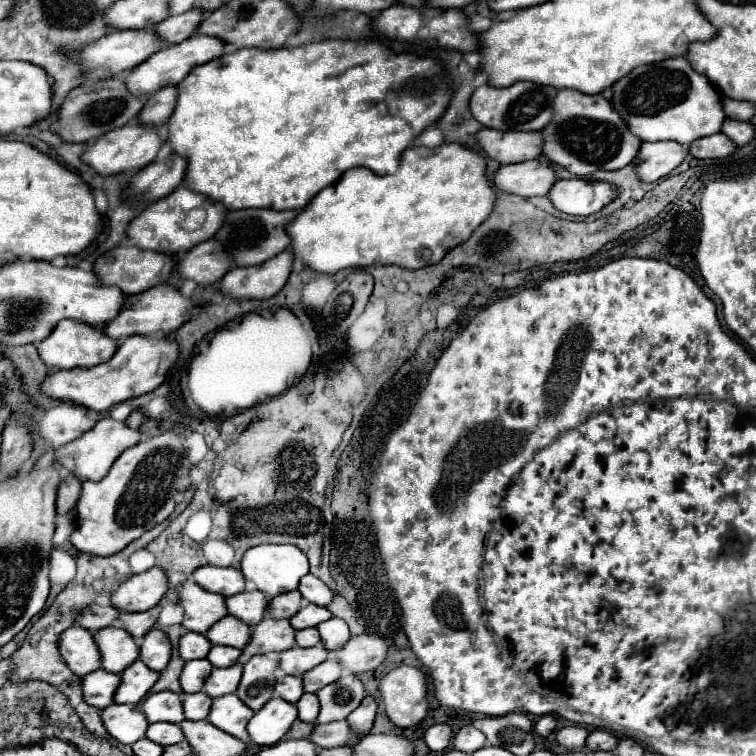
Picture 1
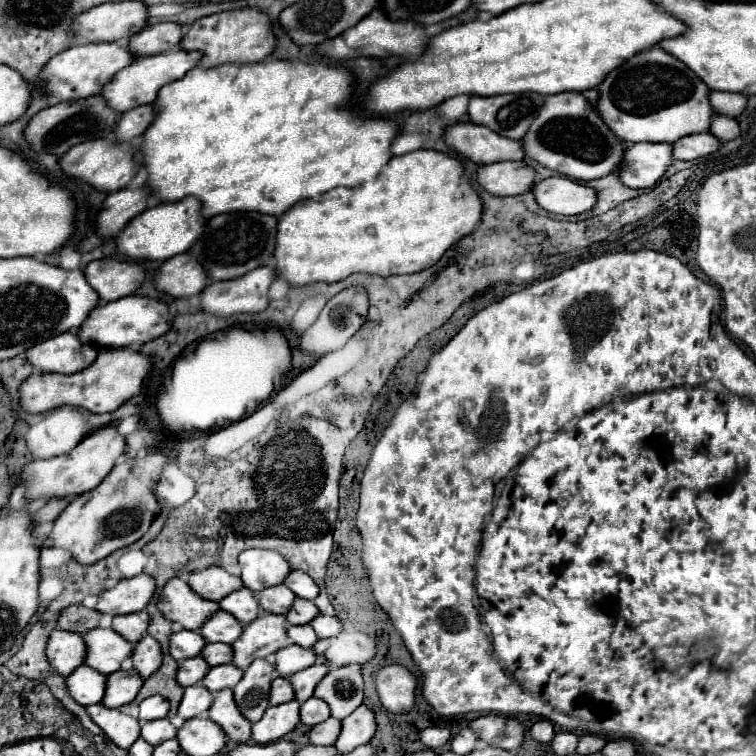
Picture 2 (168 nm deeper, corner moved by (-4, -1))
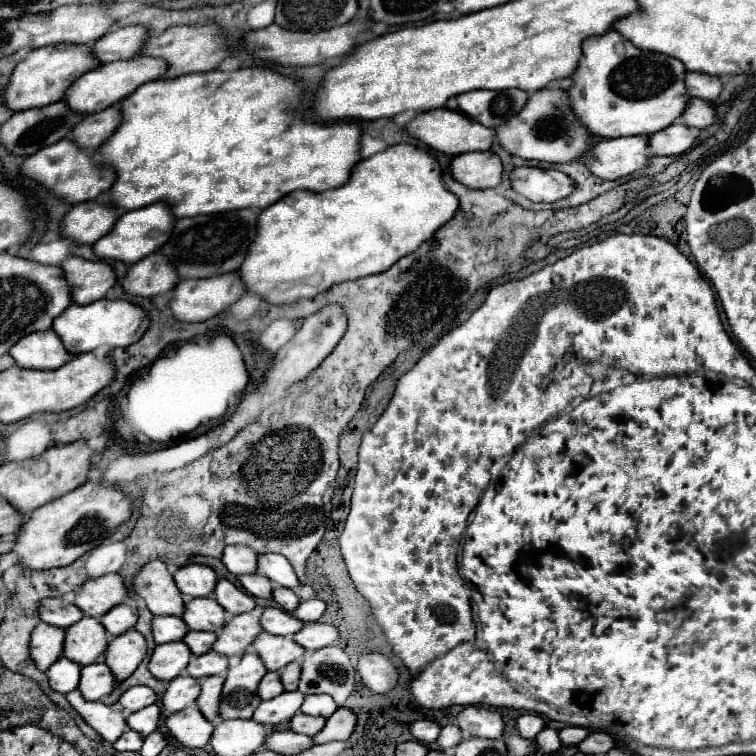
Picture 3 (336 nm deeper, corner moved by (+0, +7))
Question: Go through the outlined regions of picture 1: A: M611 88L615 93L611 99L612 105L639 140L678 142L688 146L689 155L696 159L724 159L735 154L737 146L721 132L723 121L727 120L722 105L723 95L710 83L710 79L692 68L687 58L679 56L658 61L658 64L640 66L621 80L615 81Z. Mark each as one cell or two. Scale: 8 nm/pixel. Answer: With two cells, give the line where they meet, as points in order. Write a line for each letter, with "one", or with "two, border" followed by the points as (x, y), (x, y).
A: two, border (720, 131), (694, 139), (687, 145)

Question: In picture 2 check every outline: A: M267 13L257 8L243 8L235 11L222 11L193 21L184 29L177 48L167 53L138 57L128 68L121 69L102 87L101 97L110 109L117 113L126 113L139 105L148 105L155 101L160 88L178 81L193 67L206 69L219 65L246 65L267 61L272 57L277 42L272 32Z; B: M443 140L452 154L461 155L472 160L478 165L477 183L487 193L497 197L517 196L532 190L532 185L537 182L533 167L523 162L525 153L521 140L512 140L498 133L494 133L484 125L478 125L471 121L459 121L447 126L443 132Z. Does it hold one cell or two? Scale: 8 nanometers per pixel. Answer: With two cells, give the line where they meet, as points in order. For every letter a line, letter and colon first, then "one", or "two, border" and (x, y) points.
A: two, border (177, 48), (186, 51), (196, 51), (200, 55), (199, 65)
B: two, border (522, 162), (505, 160), (482, 165)

